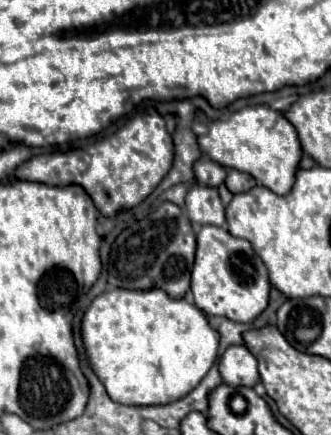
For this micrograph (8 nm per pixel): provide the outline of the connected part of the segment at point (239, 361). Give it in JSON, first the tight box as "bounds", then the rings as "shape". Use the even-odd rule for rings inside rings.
{"bounds":[219,345,259,387],"shape":[[[231,345],[219,357],[219,373],[225,385],[253,387],[259,381],[257,359],[245,349],[245,345]]]}

